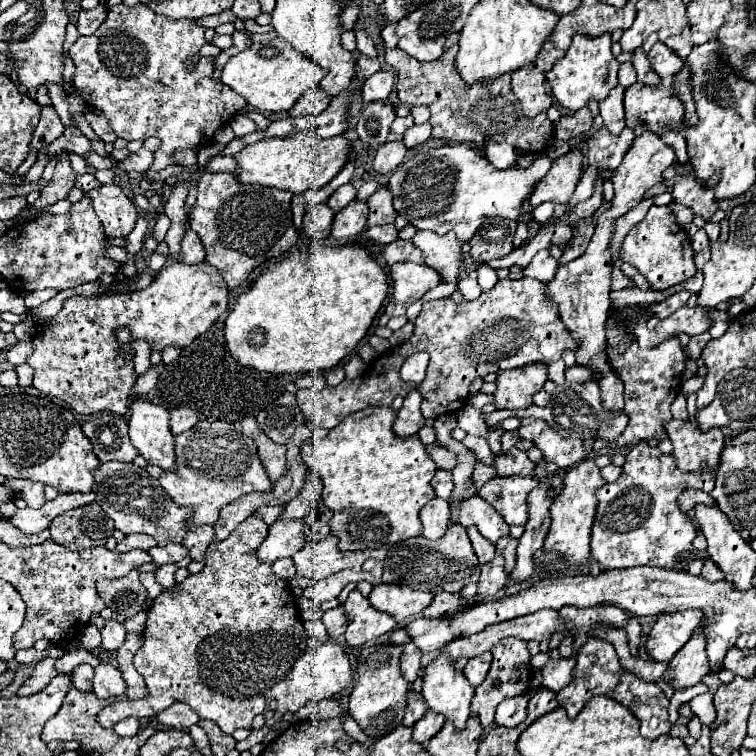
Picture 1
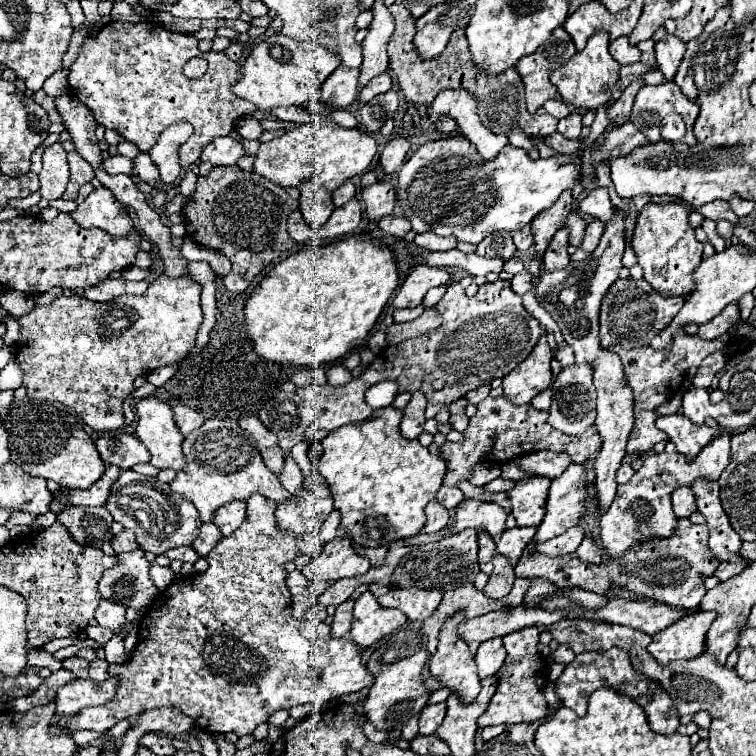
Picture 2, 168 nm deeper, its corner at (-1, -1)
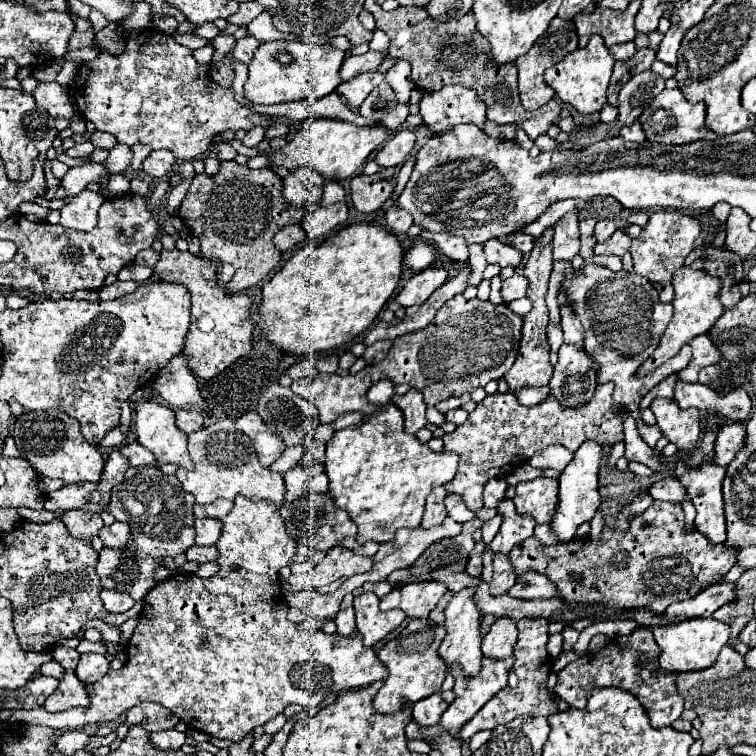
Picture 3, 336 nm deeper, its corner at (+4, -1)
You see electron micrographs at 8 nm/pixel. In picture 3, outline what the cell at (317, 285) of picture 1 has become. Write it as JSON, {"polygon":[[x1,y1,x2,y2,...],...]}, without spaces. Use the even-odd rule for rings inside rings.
{"polygon":[[373,223,347,225,335,235,327,237,321,245,305,244,283,265,283,269,279,269,263,285,259,327,265,339,279,345,283,351,307,356,328,353,347,345,373,323,387,299,397,289,401,279,401,263,403,249,397,237,385,227]]}

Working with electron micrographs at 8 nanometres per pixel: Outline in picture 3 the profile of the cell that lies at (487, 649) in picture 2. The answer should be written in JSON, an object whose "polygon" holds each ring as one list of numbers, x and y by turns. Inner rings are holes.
{"polygon":[[499,617,489,633,483,637,483,655,491,659,505,659,513,655,513,647,517,643,517,621]]}

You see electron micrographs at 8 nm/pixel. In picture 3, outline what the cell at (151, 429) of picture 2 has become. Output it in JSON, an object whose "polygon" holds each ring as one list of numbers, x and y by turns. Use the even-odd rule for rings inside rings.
{"polygon":[[153,401,135,405,135,429,137,441,155,455,157,463,175,463,191,469,187,435,175,425,173,409]]}

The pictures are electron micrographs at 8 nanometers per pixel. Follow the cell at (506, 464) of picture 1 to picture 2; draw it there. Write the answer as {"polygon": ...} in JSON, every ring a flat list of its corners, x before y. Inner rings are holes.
{"polygon":[[536,451,524,457,522,471,544,475,548,479,556,479,560,473,566,471,566,467,572,463,572,459,566,453,554,453,554,451]]}

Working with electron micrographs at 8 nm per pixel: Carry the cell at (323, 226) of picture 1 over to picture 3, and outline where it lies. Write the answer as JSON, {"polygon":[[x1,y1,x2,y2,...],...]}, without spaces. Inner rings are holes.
{"polygon":[[299,167,299,171,285,173,283,197,297,207,319,203,323,195,323,183,325,179,317,171,311,171,311,167]]}

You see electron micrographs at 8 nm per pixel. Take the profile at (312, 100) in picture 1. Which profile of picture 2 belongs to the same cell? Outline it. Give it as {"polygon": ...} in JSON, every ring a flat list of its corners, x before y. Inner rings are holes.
{"polygon":[[338,67,324,83,320,101,326,103,332,109,348,107,356,99,356,87,358,87,358,75,360,69,348,69]]}

